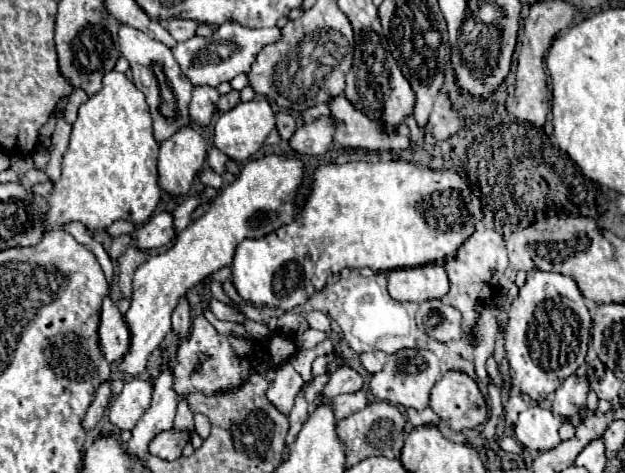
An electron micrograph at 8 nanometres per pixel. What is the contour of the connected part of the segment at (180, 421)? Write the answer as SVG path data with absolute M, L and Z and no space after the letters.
M179 401L177 417L175 417L175 427L179 427L179 429L187 429L187 431L195 433L195 427L193 427L193 413L191 413L187 401Z

